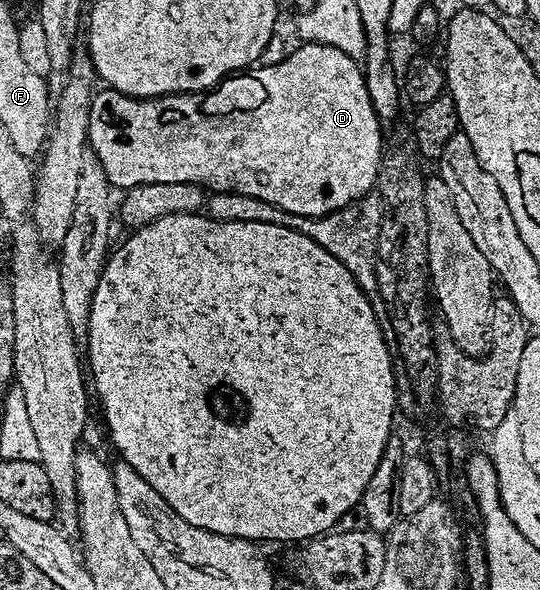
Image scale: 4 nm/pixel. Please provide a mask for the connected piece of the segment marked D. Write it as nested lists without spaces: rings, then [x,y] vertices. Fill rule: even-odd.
[[[303,42],[296,52],[291,52],[276,68],[252,67],[246,74],[232,74],[219,81],[214,88],[199,94],[172,94],[171,104],[163,104],[167,108],[167,136],[171,136],[171,156],[179,152],[179,160],[159,160],[159,164],[143,164],[143,180],[151,183],[195,183],[204,189],[216,192],[230,192],[237,196],[248,196],[266,204],[272,204],[291,216],[318,218],[328,216],[340,208],[354,205],[376,187],[379,164],[385,155],[383,148],[383,132],[378,114],[369,98],[367,78],[362,67],[357,65],[356,57],[343,53],[331,45]]]

